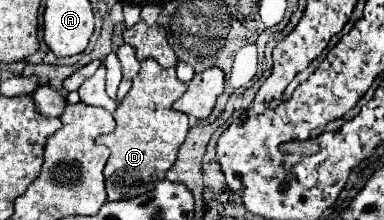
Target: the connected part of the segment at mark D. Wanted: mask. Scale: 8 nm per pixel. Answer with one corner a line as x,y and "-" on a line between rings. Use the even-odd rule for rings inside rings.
154,58
142,62
138,76
132,80
130,92
114,112
116,128
106,136
98,136
98,144
108,146
112,152
104,168
110,202
150,192
154,188
154,176
162,180
172,168
188,134
188,116
172,110
172,104
184,92
186,84
178,80
174,68
162,68

